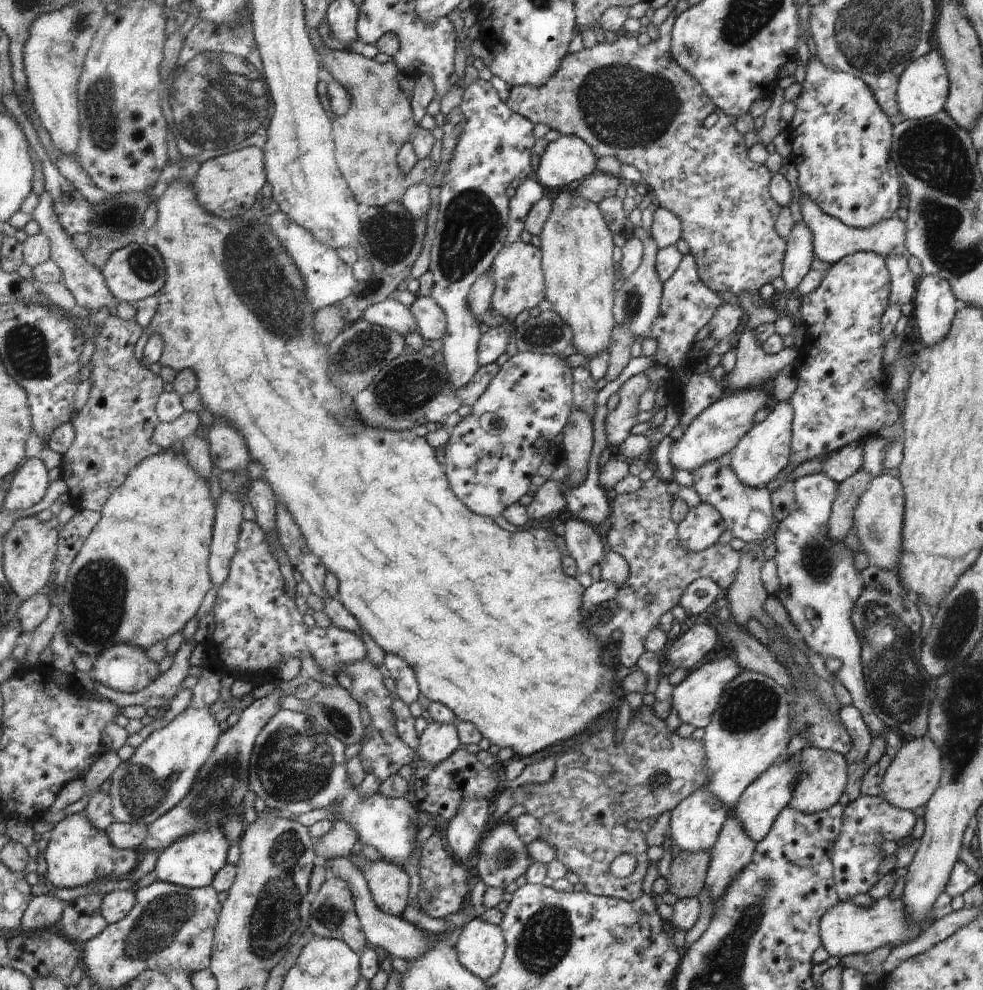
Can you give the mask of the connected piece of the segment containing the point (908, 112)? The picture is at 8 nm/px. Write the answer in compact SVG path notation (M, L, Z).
M932 50L906 67L899 78L896 98L904 118L921 119L944 110L948 93L949 78L942 55L938 50Z

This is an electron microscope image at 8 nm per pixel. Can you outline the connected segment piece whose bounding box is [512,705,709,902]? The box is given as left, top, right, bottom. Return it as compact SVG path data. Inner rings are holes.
M643 705L640 711L632 716L632 720L624 733L623 739L618 745L616 745L616 730L618 730L618 722L608 722L604 724L604 721L600 722L598 726L594 726L594 730L589 733L584 733L584 738L578 738L576 744L572 744L568 750L564 750L558 758L556 758L557 769L556 772L546 784L531 784L524 788L514 789L514 799L516 804L522 804L526 808L526 812L532 813L542 823L542 836L541 840L546 841L550 846L555 847L558 850L558 860L564 861L566 866L570 867L572 872L575 872L580 876L580 881L585 885L586 890L594 893L595 895L602 895L607 897L618 897L630 902L638 901L639 898L646 892L645 882L649 876L649 870L652 868L652 860L649 855L649 840L647 833L642 830L641 825L646 819L657 818L664 813L670 813L678 805L681 805L689 796L692 796L696 790L705 787L709 782L709 770L707 769L707 754L705 750L705 744L702 741L694 738L683 738L678 734L678 731L670 730L670 726L666 724L666 721L656 716L656 712L653 707ZM622 854L633 854L637 860L638 865L636 870L629 877L620 878L612 872L612 862L622 856Z

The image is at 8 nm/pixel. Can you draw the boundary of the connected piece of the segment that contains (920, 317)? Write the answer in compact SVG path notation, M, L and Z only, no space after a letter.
M926 275L917 281L911 316L916 319L920 346L931 347L942 342L950 332L960 302L949 282L937 275Z

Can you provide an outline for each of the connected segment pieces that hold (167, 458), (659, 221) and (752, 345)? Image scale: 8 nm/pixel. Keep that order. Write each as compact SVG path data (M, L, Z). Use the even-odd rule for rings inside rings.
M166 450L163 453L151 456L130 472L127 481L118 489L109 500L104 509L100 524L93 530L90 538L86 541L80 556L72 565L68 588L66 588L66 600L62 610L62 630L66 633L68 642L75 645L82 654L87 656L97 655L107 648L118 643L134 643L142 648L149 648L155 642L166 639L172 634L182 630L184 632L187 624L200 612L206 594L215 585L211 575L211 558L213 556L213 538L215 526L217 525L217 505L212 499L212 486L196 469L190 459L183 453L175 453Z
M660 207L654 212L653 237L658 246L665 249L674 246L683 238L683 222L676 211Z
M743 325L741 331L738 346L735 348L735 369L724 377L724 380L730 382L732 392L754 385L769 385L774 376L795 361L798 352L796 349L788 348L769 355L761 347L754 329Z

